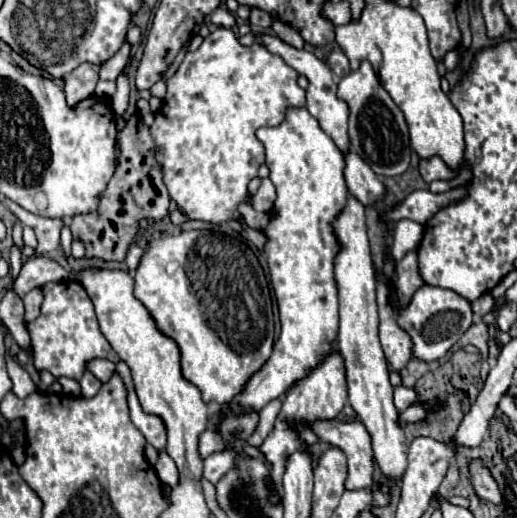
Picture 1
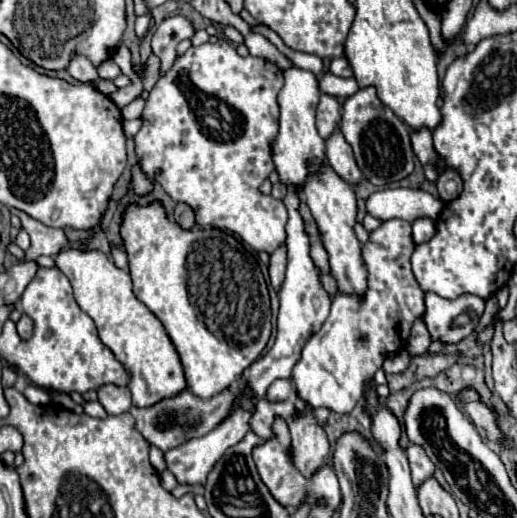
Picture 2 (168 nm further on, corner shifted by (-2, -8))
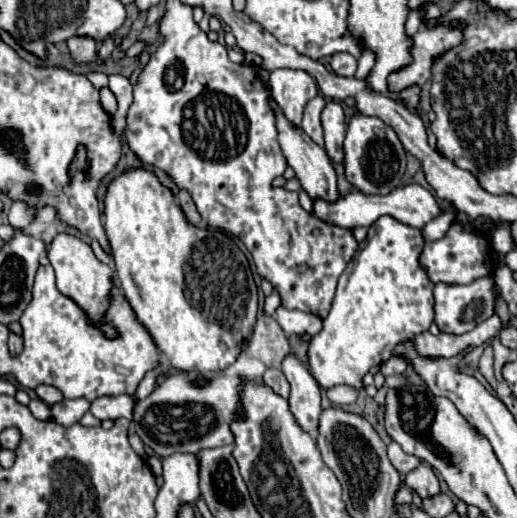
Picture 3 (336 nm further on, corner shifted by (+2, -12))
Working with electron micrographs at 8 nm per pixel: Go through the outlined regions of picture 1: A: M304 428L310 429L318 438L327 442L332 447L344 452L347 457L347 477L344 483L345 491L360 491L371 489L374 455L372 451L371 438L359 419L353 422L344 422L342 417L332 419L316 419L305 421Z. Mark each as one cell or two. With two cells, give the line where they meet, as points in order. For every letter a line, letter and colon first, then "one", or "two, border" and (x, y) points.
A: one

